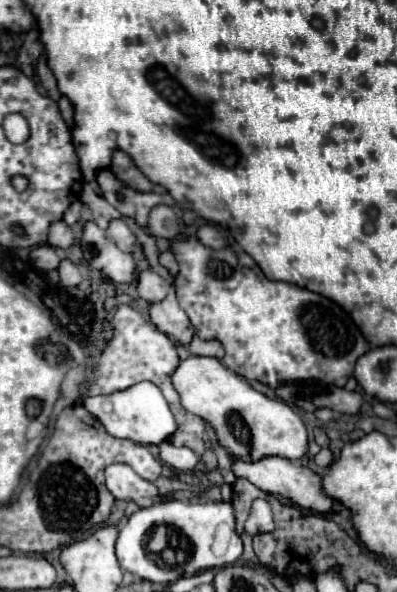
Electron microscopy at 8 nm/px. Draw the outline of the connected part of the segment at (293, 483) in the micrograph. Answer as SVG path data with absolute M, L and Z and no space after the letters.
M271 456L271 458L259 460L259 462L235 460L233 462L233 472L235 472L235 476L251 480L251 484L261 488L263 492L283 496L299 508L305 508L305 510L311 510L311 512L317 512L317 514L333 514L335 512L335 500L325 494L323 478L319 474L315 474L309 466L299 466L299 464L293 464L291 460Z

